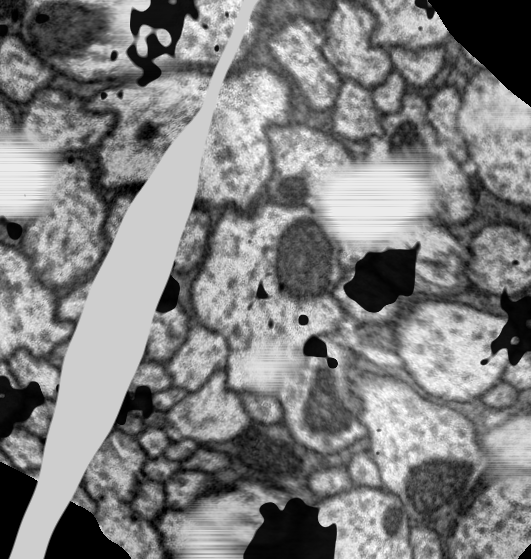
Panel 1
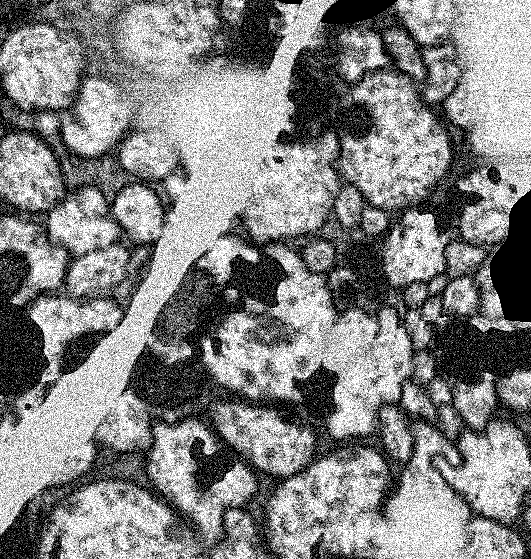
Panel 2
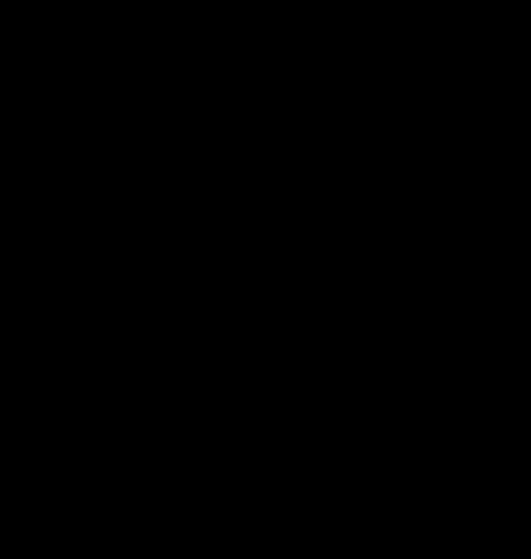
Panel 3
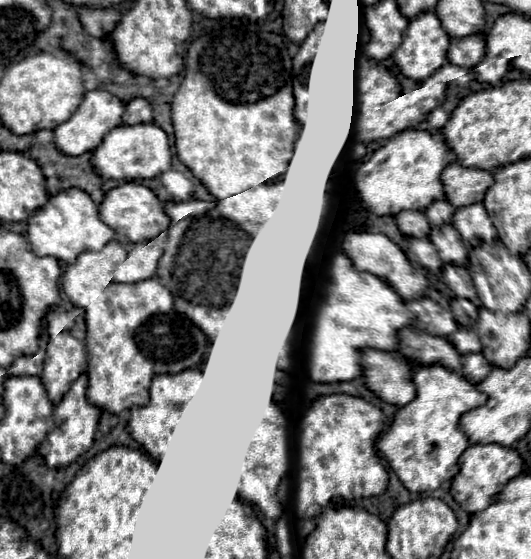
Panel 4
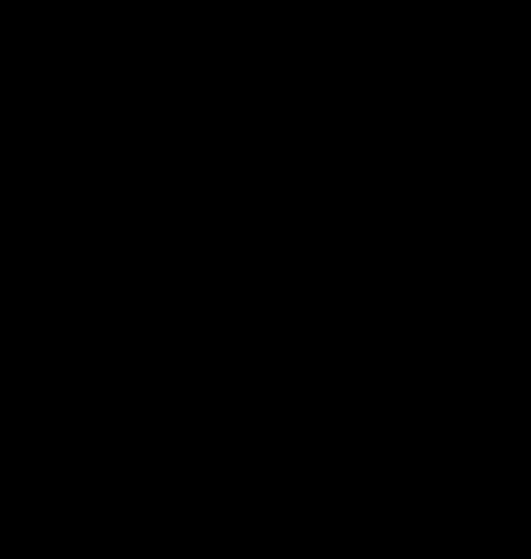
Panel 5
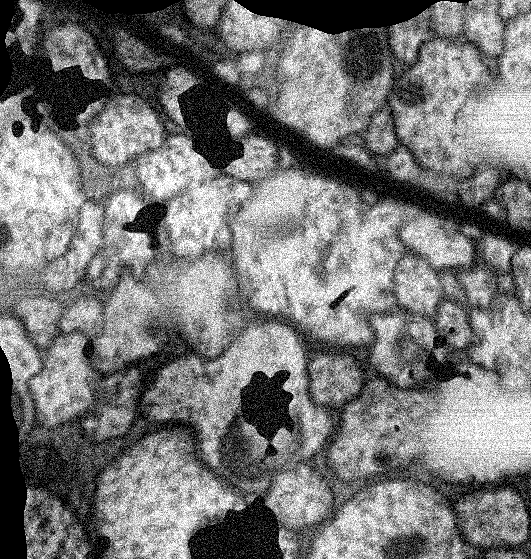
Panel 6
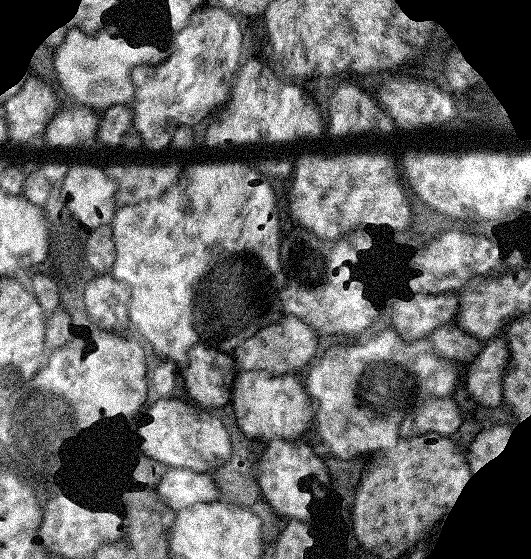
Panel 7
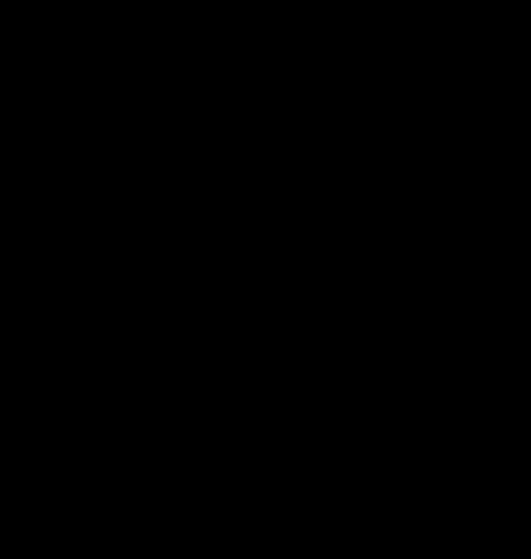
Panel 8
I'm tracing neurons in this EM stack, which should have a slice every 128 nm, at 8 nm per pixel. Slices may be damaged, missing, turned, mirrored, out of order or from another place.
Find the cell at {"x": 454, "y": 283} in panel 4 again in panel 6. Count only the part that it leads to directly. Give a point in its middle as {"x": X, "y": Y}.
{"x": 497, "y": 247}

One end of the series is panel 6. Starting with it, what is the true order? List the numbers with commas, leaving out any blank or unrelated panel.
6, 1, 7, 4, 2

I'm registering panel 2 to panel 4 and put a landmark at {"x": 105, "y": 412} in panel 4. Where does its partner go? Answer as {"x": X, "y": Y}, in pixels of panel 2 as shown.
{"x": 108, "y": 440}

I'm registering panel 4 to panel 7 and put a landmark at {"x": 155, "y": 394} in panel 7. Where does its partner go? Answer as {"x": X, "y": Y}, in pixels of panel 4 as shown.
{"x": 177, "y": 165}

